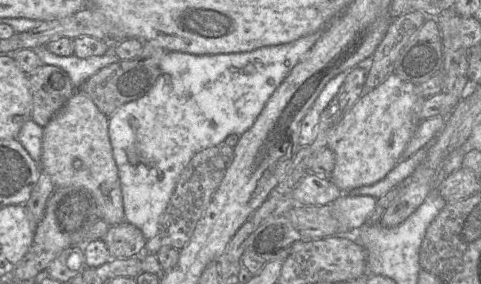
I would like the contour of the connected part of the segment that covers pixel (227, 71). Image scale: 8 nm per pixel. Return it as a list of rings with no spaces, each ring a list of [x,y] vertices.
[[[325,28],[295,41],[248,52],[194,55],[168,51],[160,63],[160,75],[152,88],[137,100],[119,107],[108,119],[113,157],[118,168],[125,221],[141,230],[148,240],[157,234],[160,219],[181,172],[199,151],[220,145],[228,135],[242,135],[252,127],[269,98],[293,67],[310,51]]]

